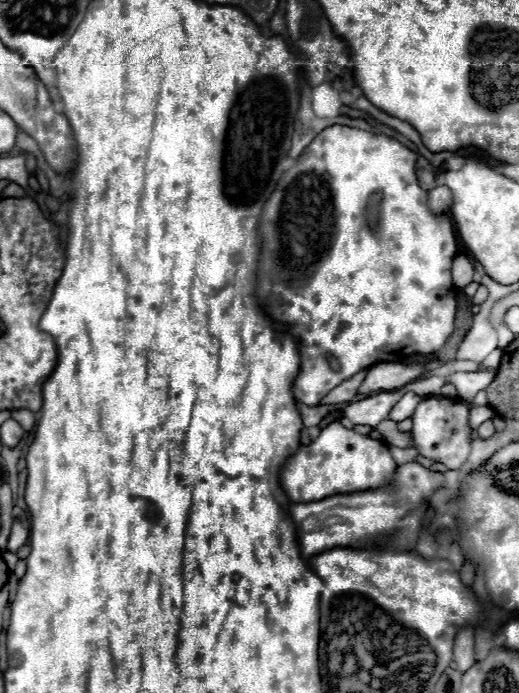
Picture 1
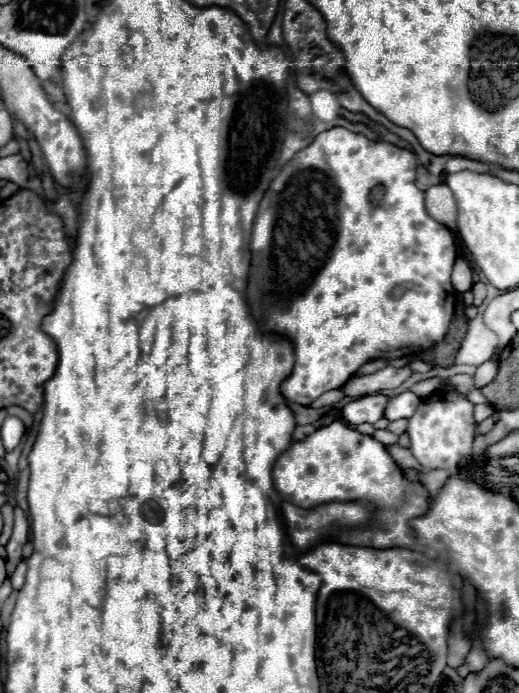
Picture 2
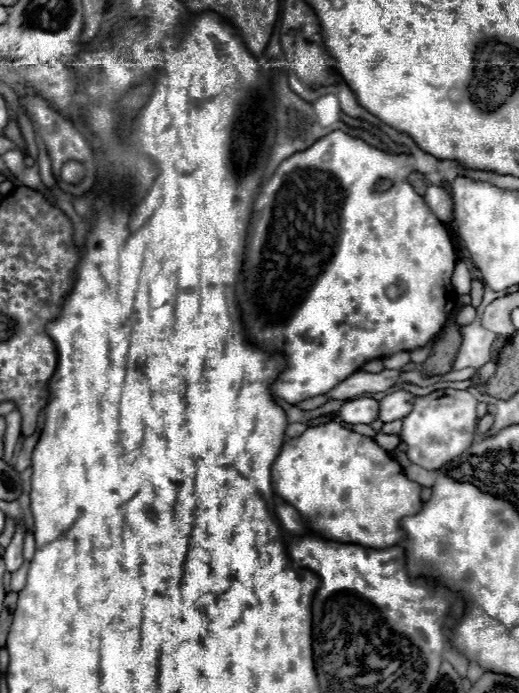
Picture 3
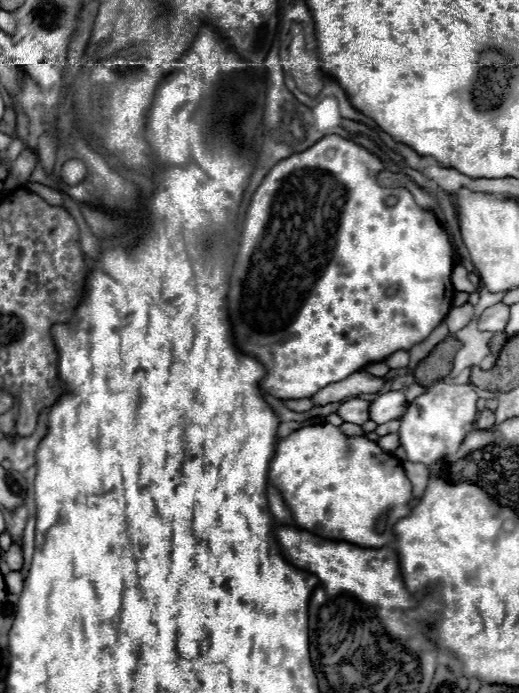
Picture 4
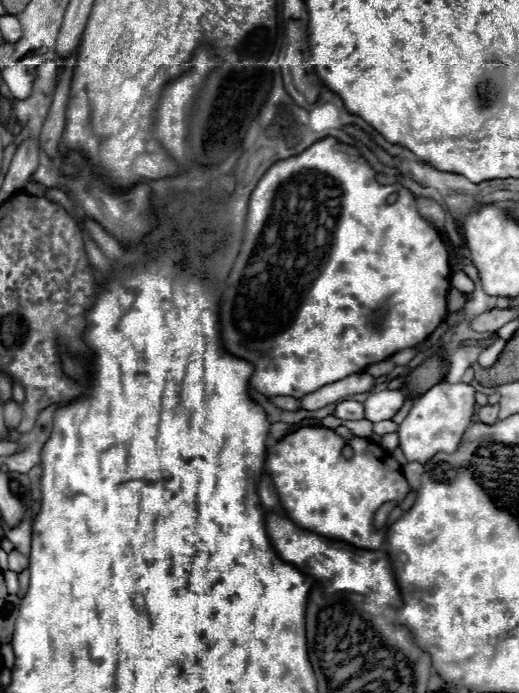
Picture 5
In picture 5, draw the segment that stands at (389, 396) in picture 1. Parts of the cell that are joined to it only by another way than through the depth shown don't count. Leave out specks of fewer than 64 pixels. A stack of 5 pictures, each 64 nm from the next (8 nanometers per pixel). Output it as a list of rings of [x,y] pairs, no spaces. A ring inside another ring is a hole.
[[[342,400],[336,404],[334,416],[340,420],[362,420],[364,418],[364,406],[356,400]]]

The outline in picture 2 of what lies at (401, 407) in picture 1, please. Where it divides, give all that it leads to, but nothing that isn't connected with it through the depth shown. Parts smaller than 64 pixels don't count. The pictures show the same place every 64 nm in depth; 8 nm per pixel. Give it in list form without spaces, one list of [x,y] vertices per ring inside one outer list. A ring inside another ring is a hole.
[[[400,392],[388,400],[386,410],[384,410],[384,418],[390,422],[400,420],[400,418],[408,418],[408,416],[412,416],[412,412],[420,404],[420,400],[422,398],[416,396],[414,392]]]

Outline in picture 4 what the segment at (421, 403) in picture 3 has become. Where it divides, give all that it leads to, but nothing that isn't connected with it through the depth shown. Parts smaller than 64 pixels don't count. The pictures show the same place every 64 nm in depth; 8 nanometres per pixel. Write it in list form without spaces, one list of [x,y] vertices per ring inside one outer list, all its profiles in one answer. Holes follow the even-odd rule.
[[[438,382],[420,394],[408,406],[408,412],[404,414],[398,430],[400,446],[406,450],[406,458],[410,462],[422,462],[428,466],[440,460],[440,456],[452,456],[452,452],[458,452],[464,436],[476,426],[476,402],[478,394],[472,384]]]

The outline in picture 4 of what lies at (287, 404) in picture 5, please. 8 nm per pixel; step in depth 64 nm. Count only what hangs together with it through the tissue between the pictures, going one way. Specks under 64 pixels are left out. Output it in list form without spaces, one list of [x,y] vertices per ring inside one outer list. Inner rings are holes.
[[[300,398],[300,400],[282,400],[286,408],[294,410],[294,412],[306,412],[312,410],[312,402],[308,398]]]

